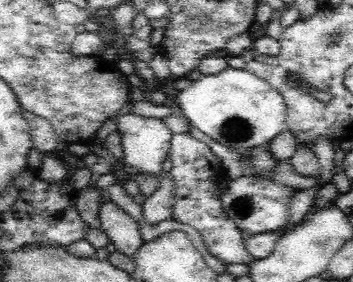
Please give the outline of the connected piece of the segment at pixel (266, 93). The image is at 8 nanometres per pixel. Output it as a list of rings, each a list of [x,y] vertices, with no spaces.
[[[229,66],[217,74],[203,75],[192,86],[176,92],[171,102],[180,106],[182,114],[198,130],[242,155],[252,148],[268,145],[287,130],[284,97],[270,83],[246,69]]]

